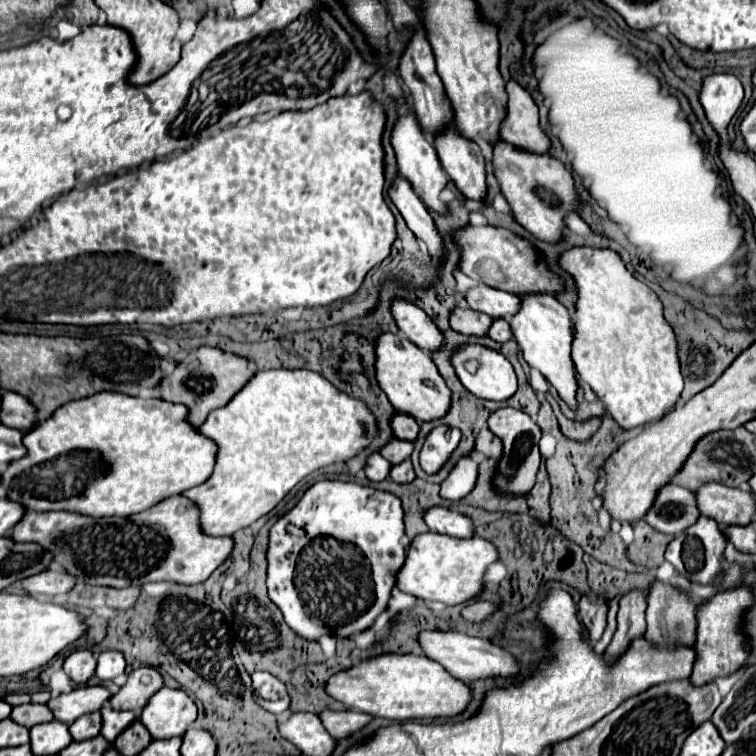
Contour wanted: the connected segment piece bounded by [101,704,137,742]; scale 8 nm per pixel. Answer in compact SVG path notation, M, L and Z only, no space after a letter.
M107 704L101 708L101 716L103 716L103 730L101 736L107 738L107 742L113 742L133 720L137 720L137 716L133 712L121 712L121 710L113 710Z

